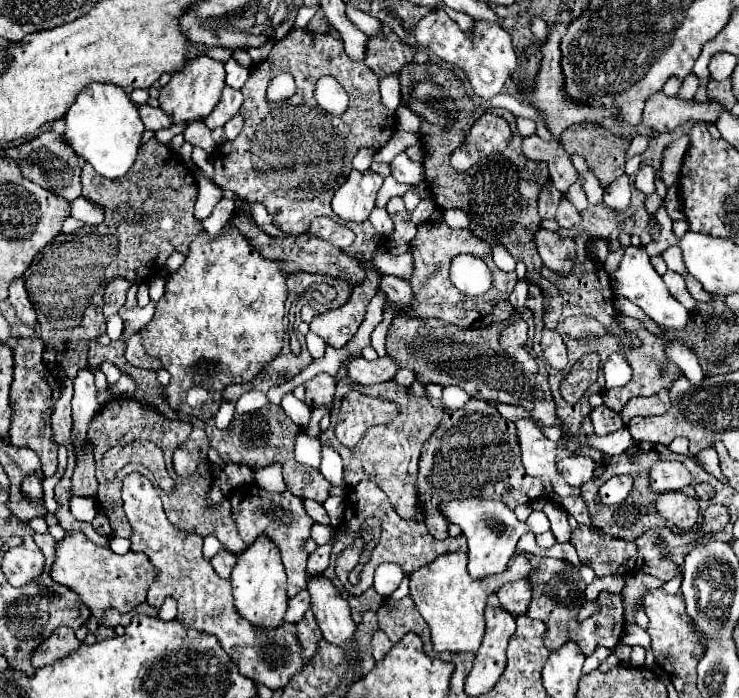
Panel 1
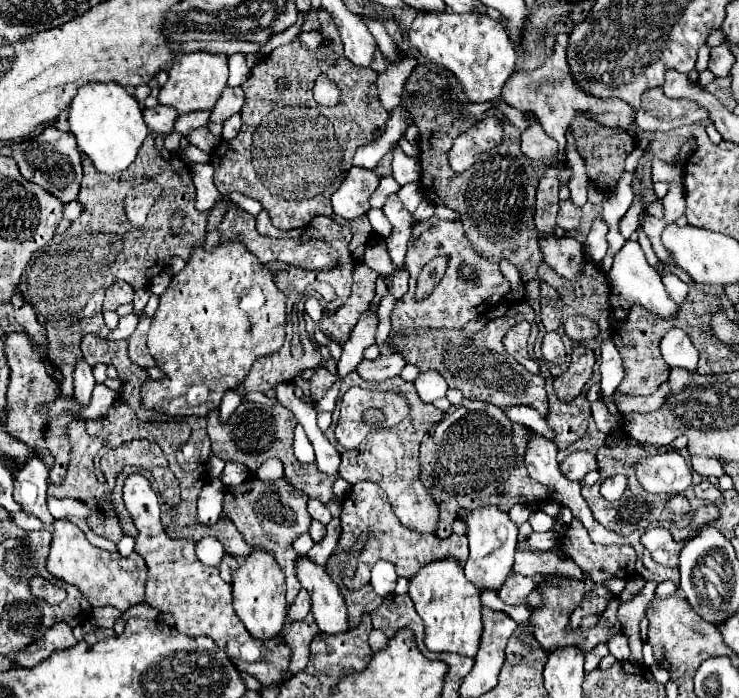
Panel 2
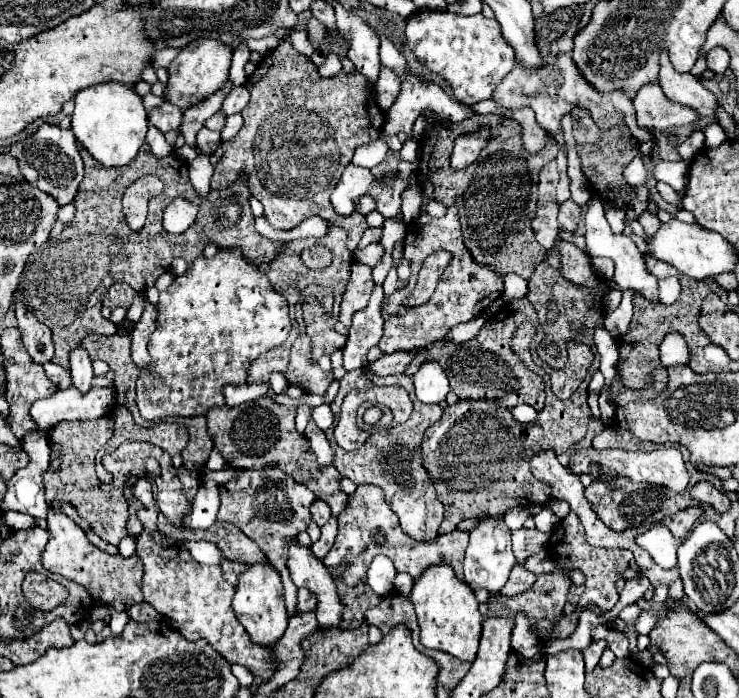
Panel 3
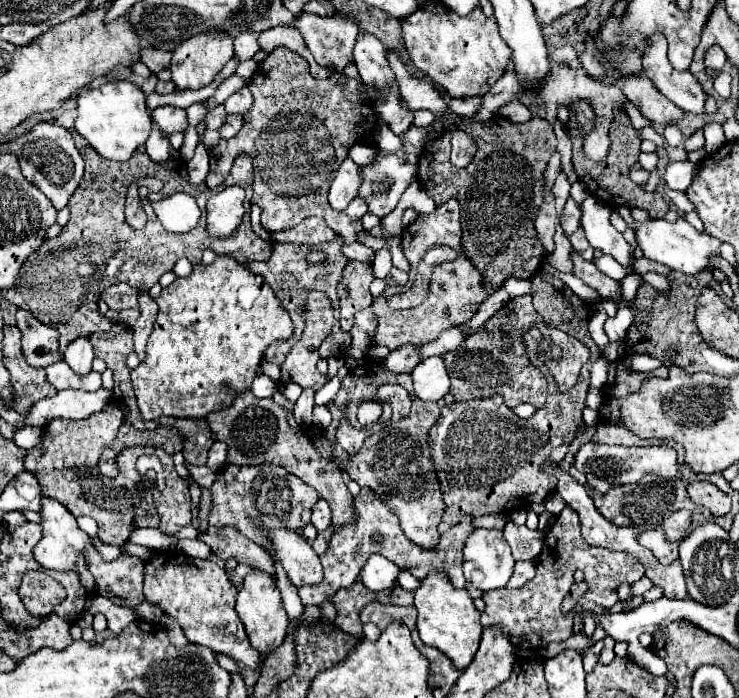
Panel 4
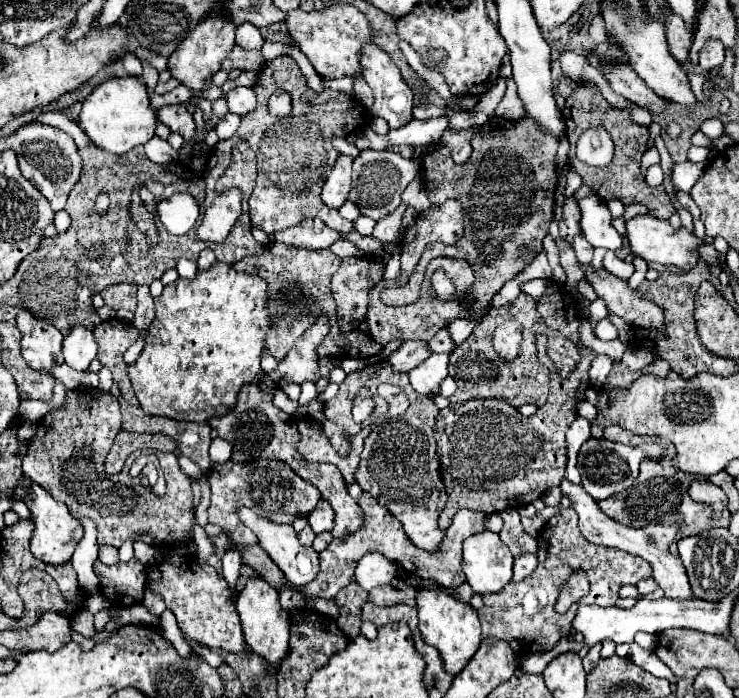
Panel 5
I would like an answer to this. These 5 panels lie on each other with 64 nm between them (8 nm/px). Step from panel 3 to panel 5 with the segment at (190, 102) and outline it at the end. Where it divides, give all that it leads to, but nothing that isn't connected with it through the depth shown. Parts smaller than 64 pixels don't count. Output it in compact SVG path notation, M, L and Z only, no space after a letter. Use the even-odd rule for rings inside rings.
M214 12L202 24L198 24L198 28L190 32L182 40L182 44L174 50L174 54L168 58L170 60L168 70L180 84L192 90L202 90L206 78L220 70L222 60L230 54L232 48L234 48L234 24L230 22L230 18L226 18L226 14Z

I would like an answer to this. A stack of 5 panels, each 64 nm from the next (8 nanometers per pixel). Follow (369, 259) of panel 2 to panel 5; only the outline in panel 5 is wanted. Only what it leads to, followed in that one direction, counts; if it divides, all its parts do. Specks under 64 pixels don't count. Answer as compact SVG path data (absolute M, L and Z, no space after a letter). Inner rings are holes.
M338 240L330 246L330 250L334 250L334 254L338 254L340 258L350 258L350 256L362 256L362 252L348 240Z

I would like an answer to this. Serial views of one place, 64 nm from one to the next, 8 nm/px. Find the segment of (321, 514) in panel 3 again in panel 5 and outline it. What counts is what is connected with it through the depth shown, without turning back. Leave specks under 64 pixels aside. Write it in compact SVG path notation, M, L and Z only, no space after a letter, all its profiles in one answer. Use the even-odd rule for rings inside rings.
M320 500L314 508L314 512L308 516L308 524L316 534L332 530L334 526L334 512L330 510L330 504L326 500Z

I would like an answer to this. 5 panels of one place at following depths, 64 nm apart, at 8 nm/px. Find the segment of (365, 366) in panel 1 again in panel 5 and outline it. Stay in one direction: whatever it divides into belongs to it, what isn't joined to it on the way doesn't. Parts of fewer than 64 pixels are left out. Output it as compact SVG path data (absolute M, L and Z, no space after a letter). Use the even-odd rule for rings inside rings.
M410 340L410 342L402 342L402 346L394 350L394 354L390 354L388 362L398 372L410 372L414 366L420 366L428 356L430 350L426 348L424 342Z

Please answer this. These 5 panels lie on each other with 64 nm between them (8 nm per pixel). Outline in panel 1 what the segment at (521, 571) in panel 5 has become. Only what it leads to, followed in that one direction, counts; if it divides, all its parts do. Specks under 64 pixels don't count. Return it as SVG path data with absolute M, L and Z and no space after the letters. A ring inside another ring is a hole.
M526 578L508 582L506 586L502 586L502 590L498 590L496 596L502 608L508 610L510 614L516 614L516 616L526 614L530 604L530 582L526 582Z

